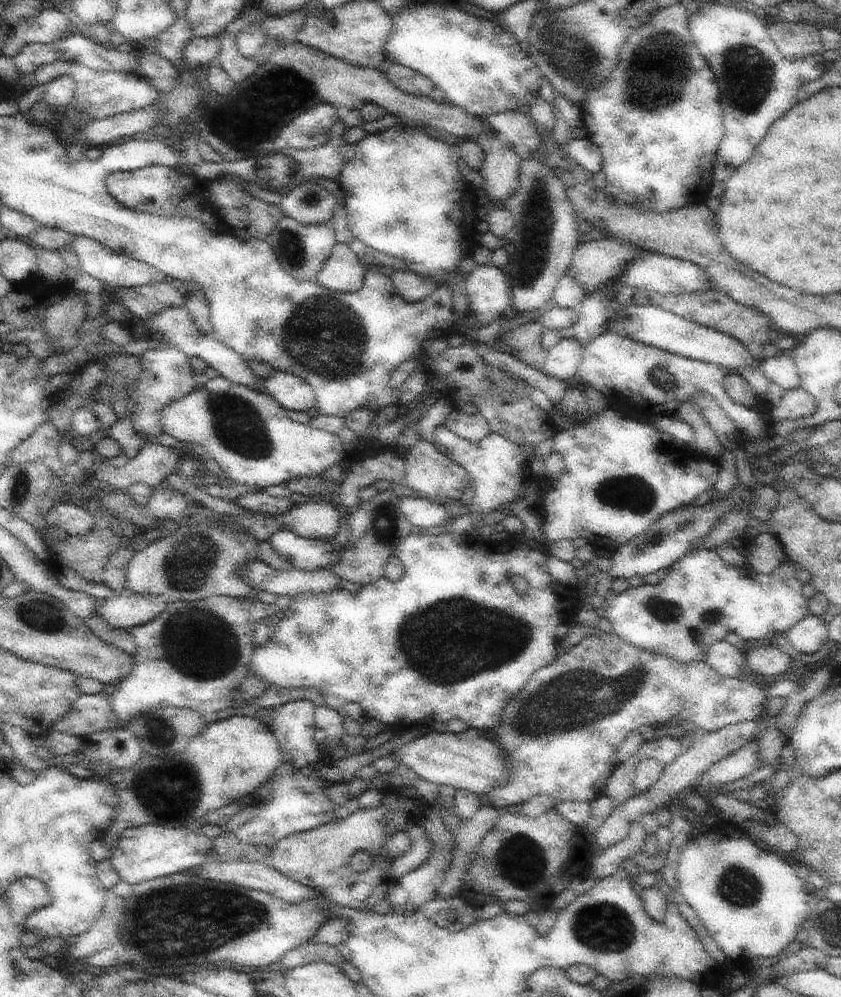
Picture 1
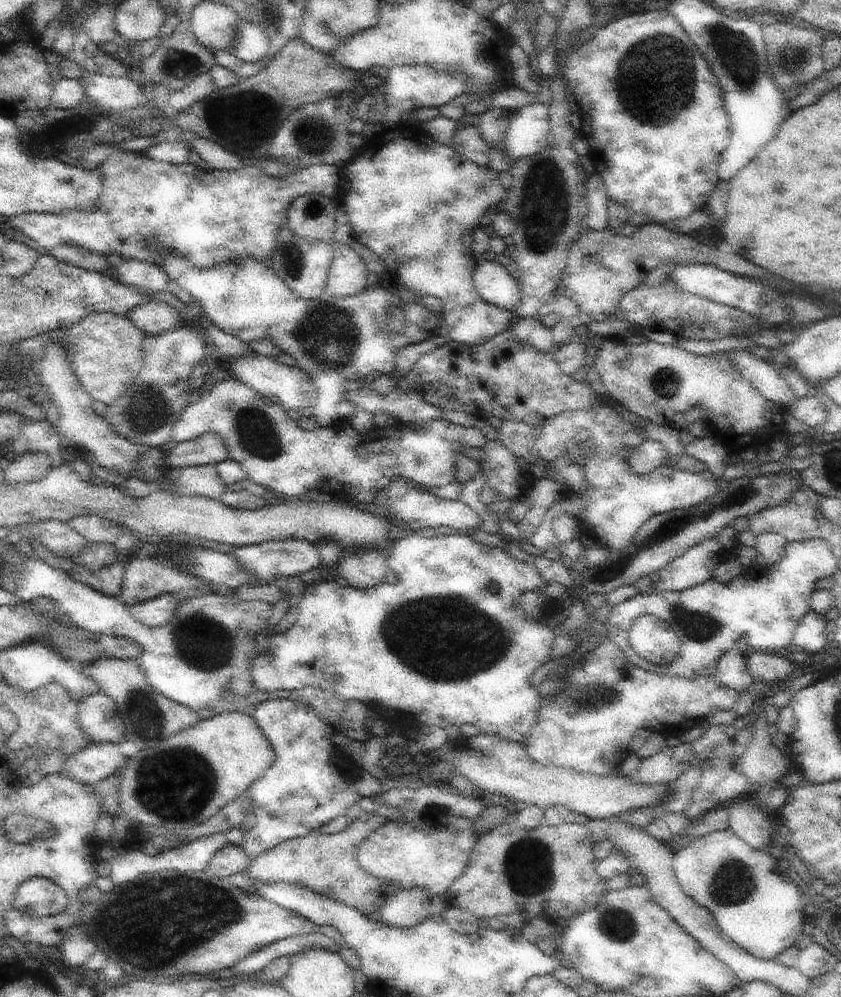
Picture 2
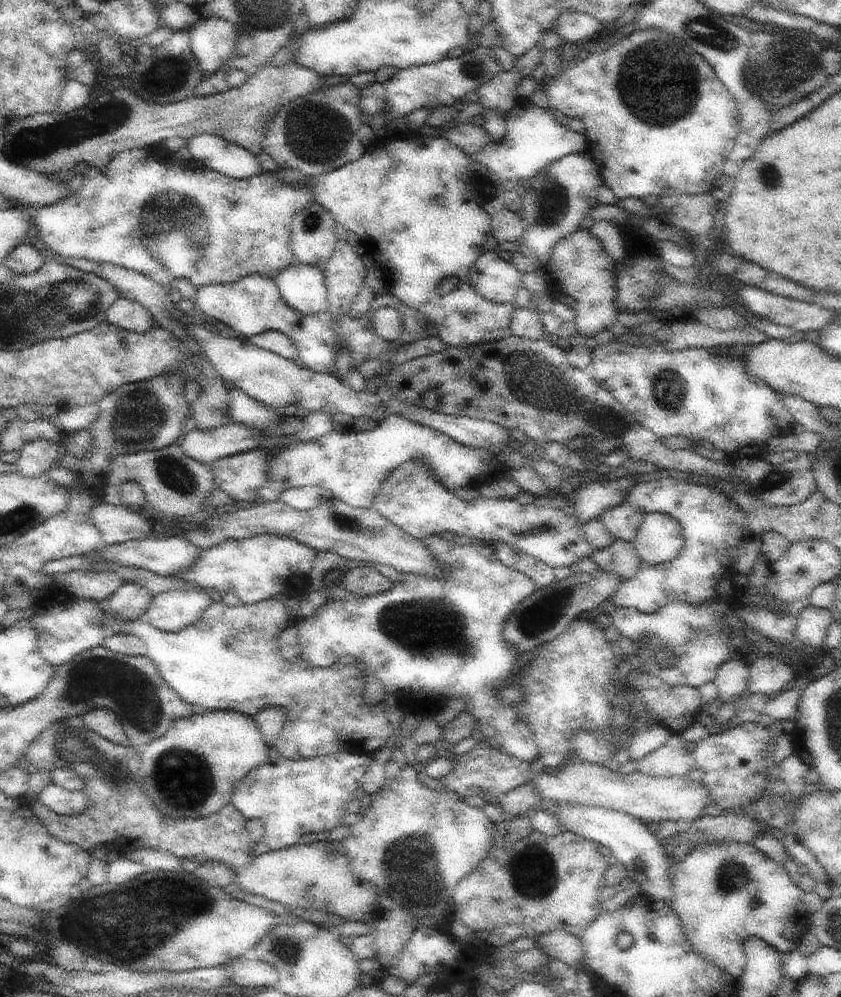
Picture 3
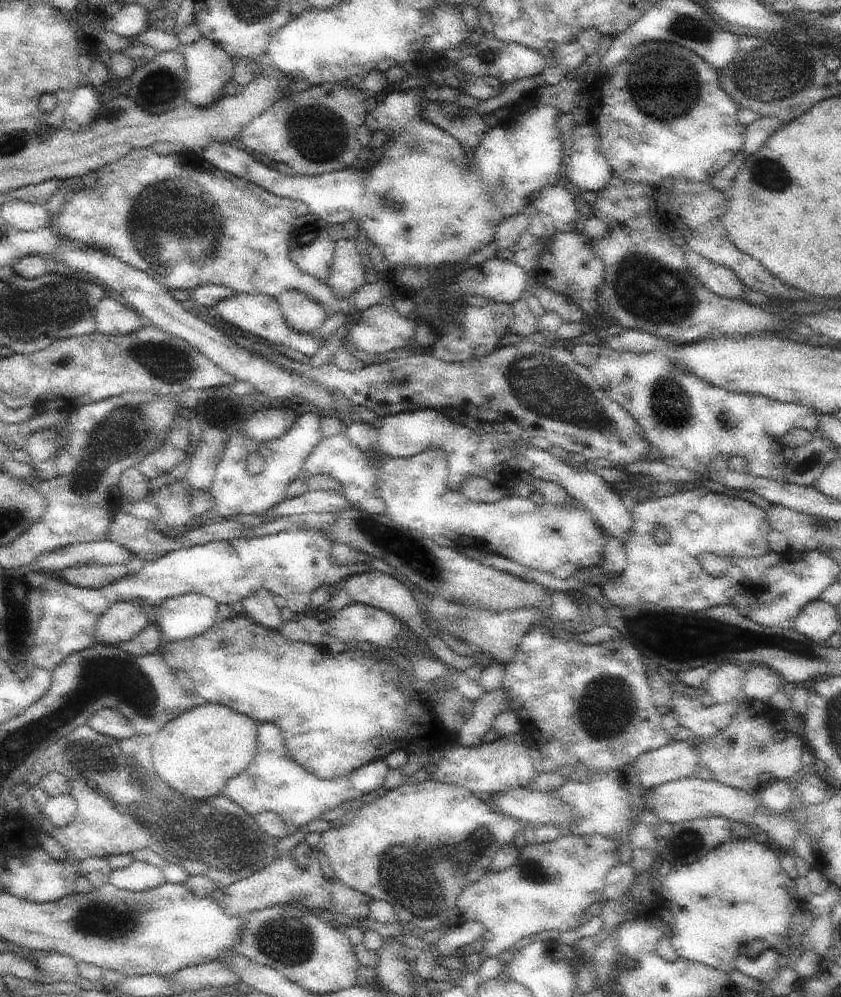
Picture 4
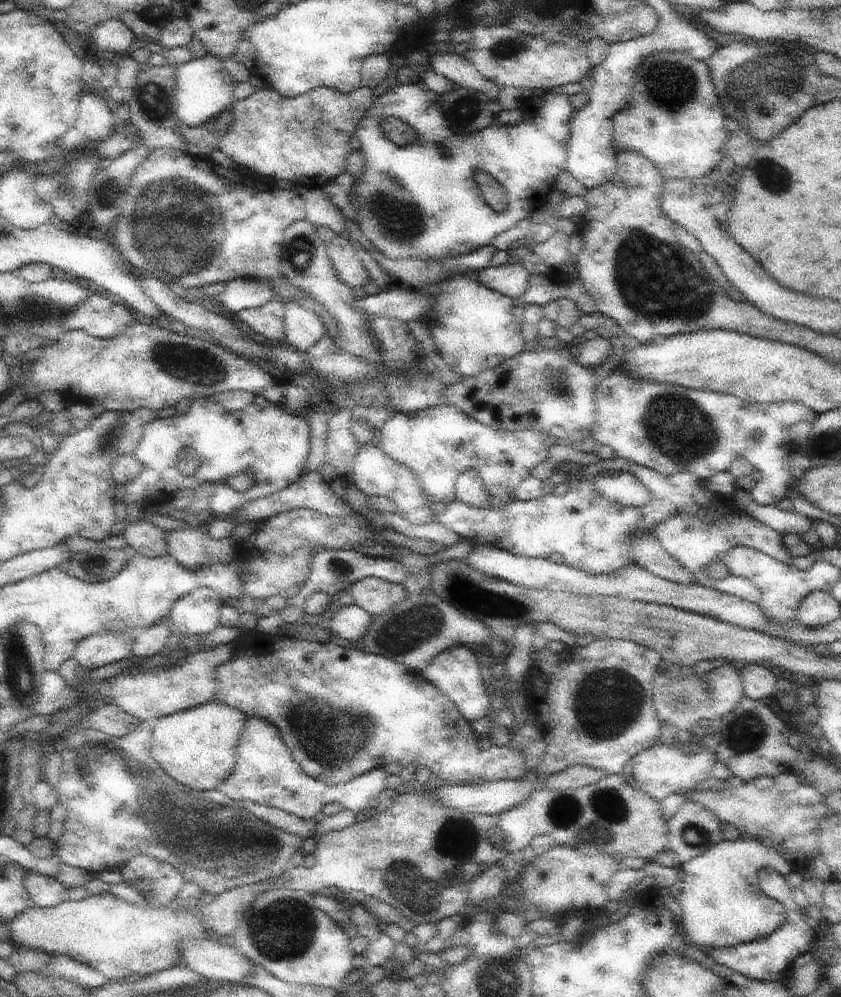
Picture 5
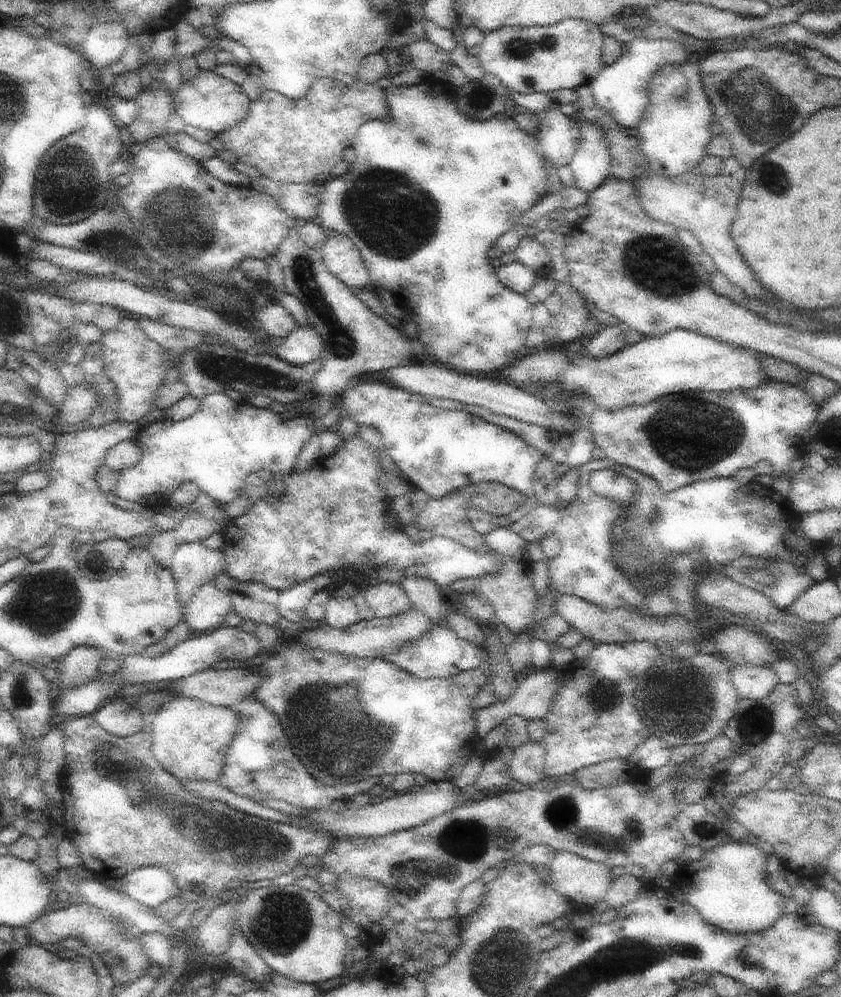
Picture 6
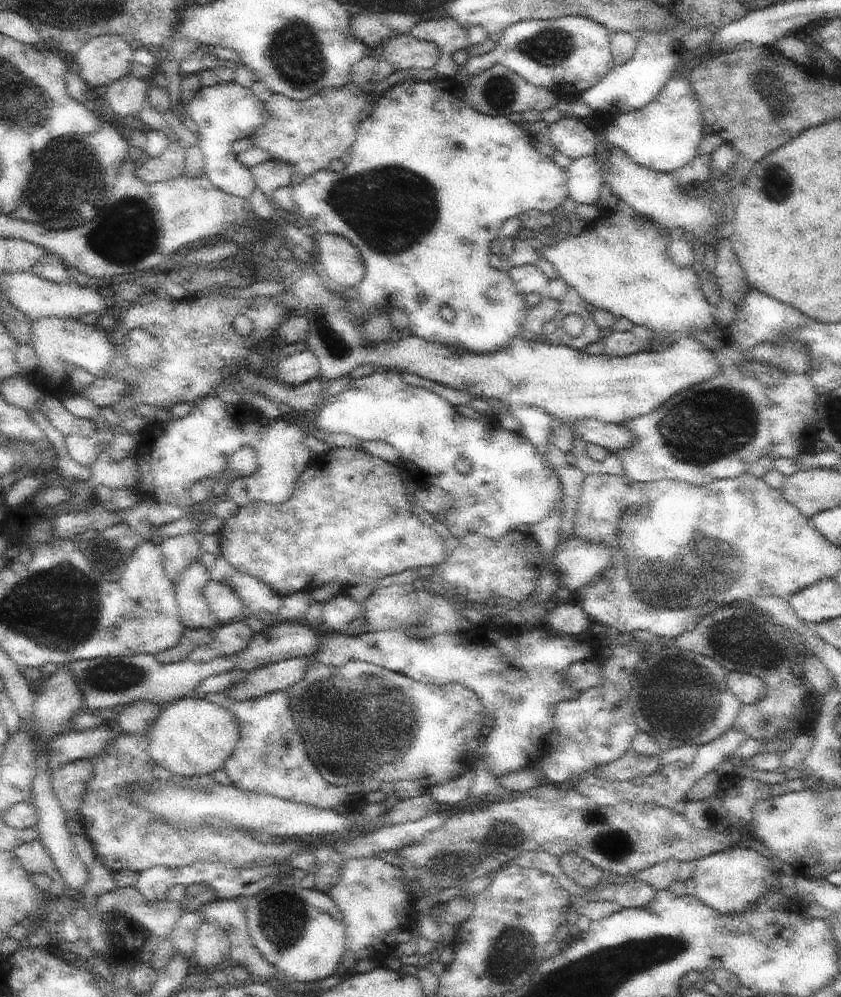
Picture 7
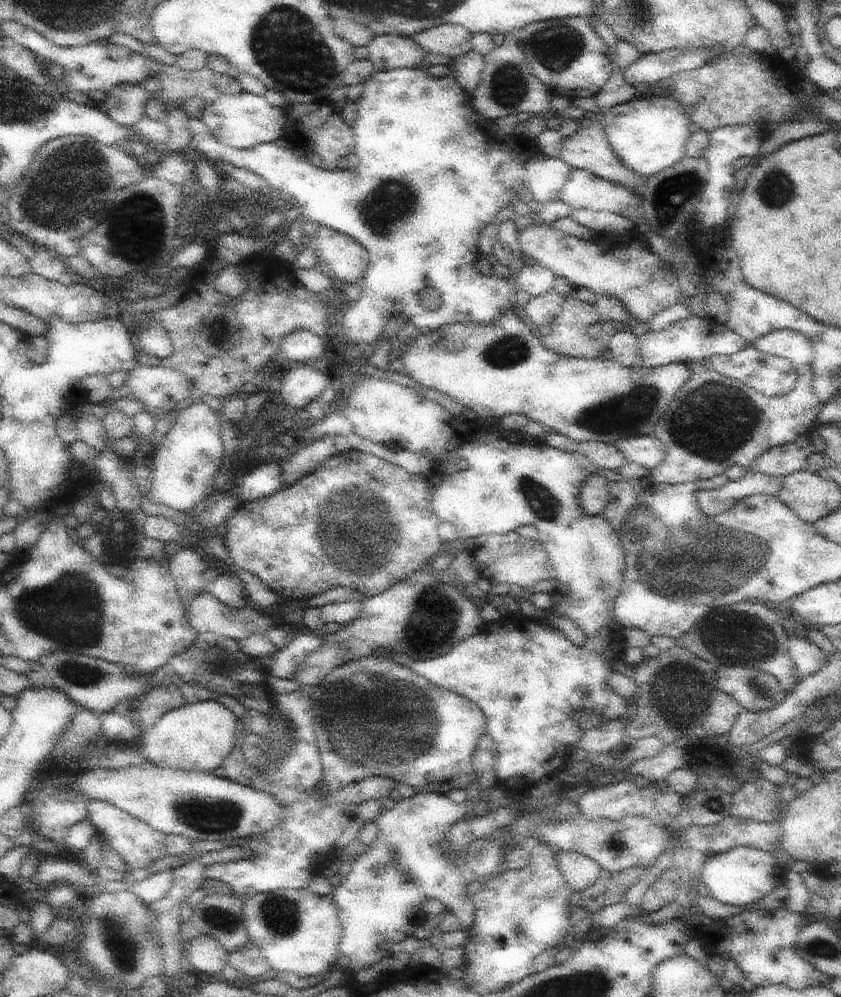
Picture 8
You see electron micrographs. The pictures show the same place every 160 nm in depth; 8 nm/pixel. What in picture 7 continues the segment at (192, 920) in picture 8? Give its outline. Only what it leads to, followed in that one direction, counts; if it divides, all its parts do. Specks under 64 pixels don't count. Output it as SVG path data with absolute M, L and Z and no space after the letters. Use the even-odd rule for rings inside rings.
M247 897L215 899L203 904L199 912L204 920L220 925L229 938L229 956L246 968L251 976L259 981L270 979L275 966L270 964L256 948L247 925Z

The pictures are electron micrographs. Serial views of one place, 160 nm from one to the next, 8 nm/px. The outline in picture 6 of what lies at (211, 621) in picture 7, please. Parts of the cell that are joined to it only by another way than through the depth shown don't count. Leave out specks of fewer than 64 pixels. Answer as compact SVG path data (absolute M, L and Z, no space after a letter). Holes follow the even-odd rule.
M204 542L182 544L174 552L170 570L177 583L180 606L184 609L205 583L210 583L218 572L226 570L225 552L210 550Z

